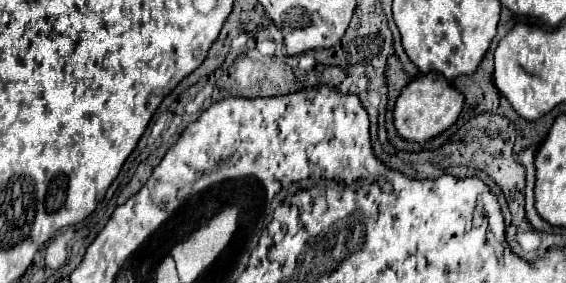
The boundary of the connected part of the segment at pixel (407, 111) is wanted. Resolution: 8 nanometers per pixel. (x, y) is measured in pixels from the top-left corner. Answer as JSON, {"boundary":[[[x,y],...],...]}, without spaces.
{"boundary":[[[429,72],[413,78],[399,94],[393,108],[393,122],[397,134],[409,142],[425,142],[445,132],[461,114],[463,94],[457,92],[439,72]]]}

